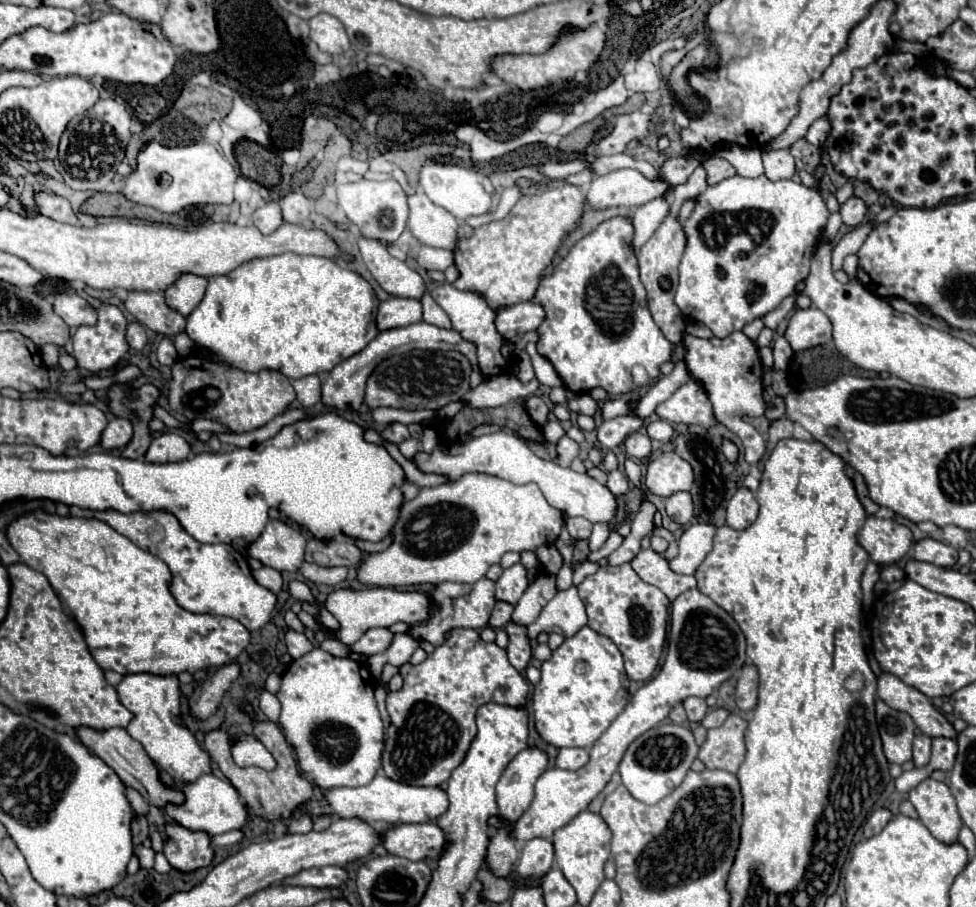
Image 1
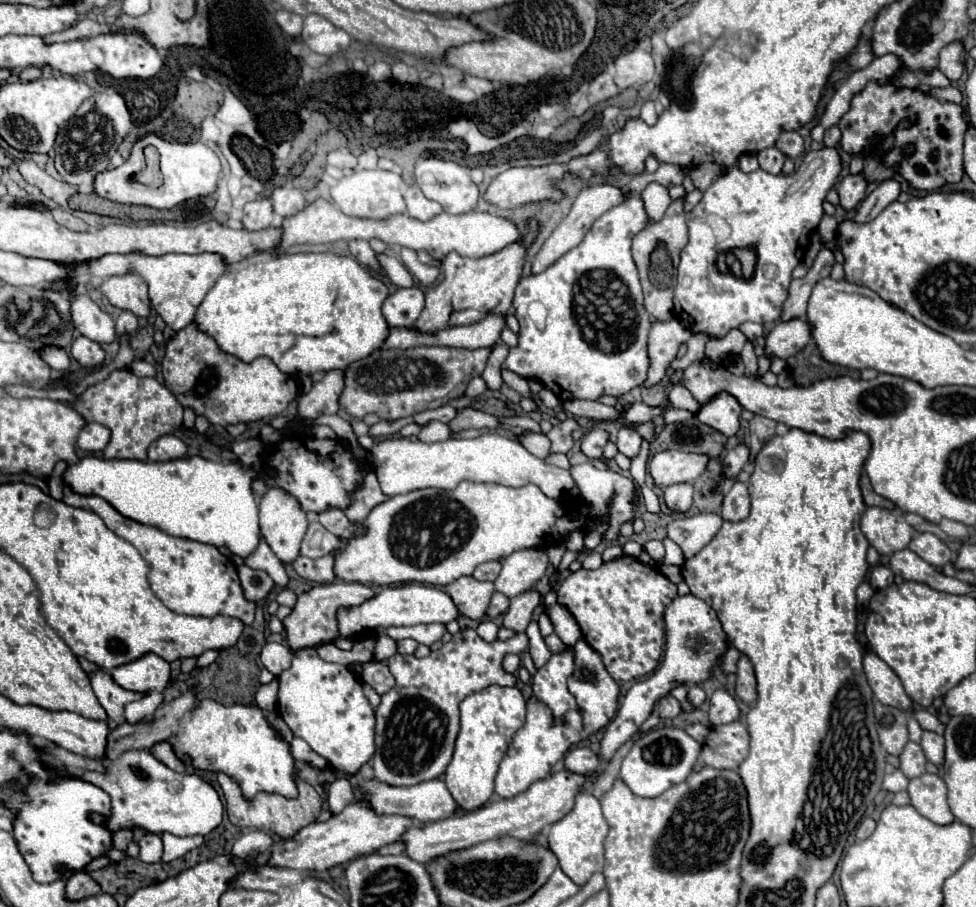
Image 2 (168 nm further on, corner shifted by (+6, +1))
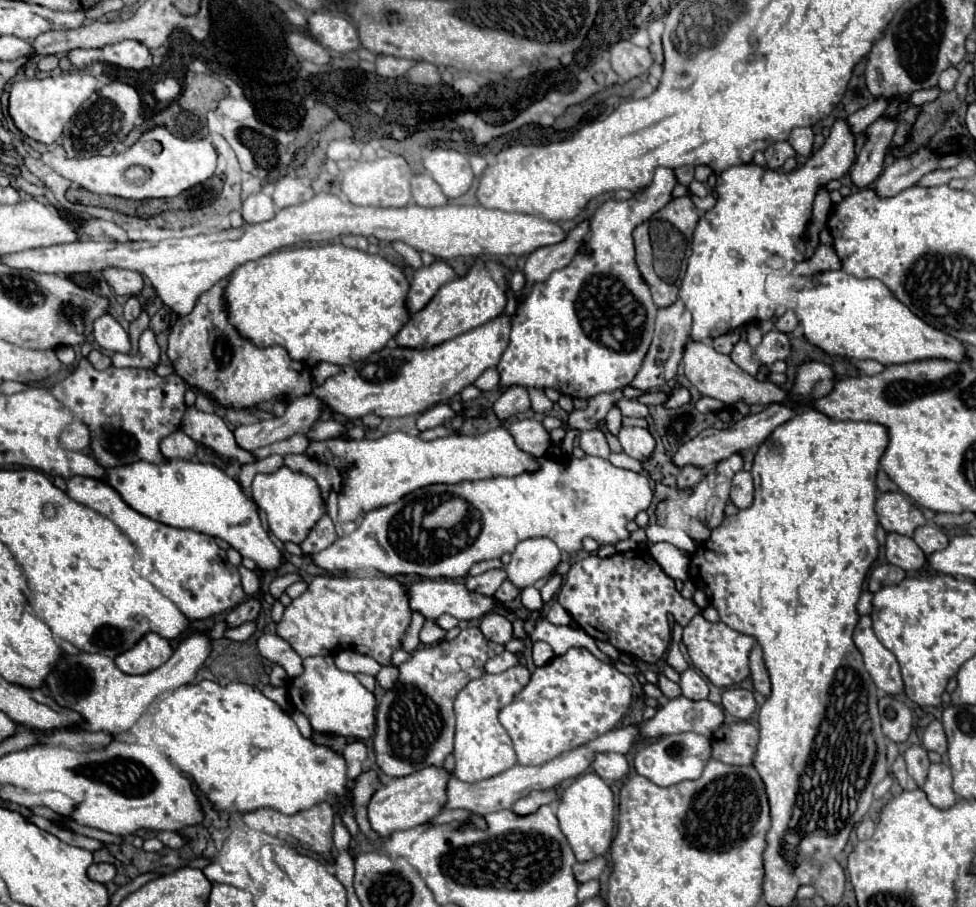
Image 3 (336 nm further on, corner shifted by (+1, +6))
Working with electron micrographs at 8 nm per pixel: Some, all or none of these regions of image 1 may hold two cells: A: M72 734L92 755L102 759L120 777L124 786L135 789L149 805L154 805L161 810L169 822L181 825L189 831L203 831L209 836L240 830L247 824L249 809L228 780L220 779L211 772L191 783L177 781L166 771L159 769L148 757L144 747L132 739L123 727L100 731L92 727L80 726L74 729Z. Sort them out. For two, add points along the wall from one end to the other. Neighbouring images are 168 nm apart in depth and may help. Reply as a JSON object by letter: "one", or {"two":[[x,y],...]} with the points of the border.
{"A":{"two":[[159,769],[158,778],[182,794],[180,804],[167,802],[161,809]]}}

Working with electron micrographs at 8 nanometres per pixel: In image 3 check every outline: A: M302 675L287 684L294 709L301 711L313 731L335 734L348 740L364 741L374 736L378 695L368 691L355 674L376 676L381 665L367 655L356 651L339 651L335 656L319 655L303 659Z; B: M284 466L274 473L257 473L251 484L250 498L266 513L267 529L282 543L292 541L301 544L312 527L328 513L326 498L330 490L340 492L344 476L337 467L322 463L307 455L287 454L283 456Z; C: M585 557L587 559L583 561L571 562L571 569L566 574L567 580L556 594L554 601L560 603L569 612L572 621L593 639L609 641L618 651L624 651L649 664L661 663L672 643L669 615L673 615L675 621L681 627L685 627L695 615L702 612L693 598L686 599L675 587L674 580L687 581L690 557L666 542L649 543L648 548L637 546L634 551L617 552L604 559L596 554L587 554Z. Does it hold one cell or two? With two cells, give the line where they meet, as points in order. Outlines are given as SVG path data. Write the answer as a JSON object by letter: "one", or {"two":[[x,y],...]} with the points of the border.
{"A":{"two":[[333,656],[332,659],[339,668],[354,674]]},"B":{"two":[[284,466],[286,465],[293,470],[299,470],[308,474],[317,483],[325,498]]},"C":{"two":[[648,548],[649,554],[660,568],[674,579]]}}

